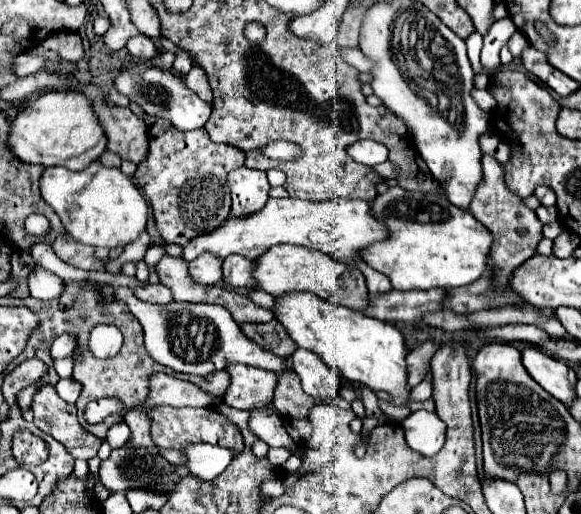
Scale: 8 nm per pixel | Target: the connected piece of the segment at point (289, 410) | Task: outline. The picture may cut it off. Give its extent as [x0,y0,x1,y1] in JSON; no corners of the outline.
[273,370,315,419]

